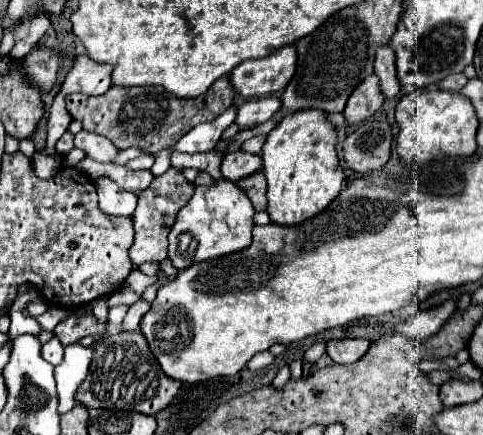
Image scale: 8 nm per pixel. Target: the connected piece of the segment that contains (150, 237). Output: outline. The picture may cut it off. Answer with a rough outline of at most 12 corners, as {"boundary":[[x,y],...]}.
{"boundary":[[169,169],[138,194],[135,265],[167,259],[167,235],[193,185]]}

